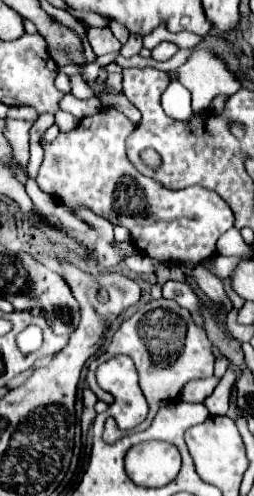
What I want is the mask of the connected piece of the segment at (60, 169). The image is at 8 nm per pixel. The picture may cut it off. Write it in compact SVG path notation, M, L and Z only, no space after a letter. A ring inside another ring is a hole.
M107 107L91 117L81 119L75 129L67 133L59 133L53 139L53 143L45 143L41 139L41 147L45 151L45 159L37 175L37 183L41 191L45 191L51 197L57 197L67 209L77 207L77 203L81 203L81 207L89 207L89 211L93 211L95 215L101 215L105 219L109 217L113 225L127 227L131 231L131 237L137 249L163 263L179 265L185 261L191 261L191 263L207 261L211 255L215 255L217 239L233 227L231 207L215 191L209 191L205 187L195 185L195 187L185 187L181 191L169 191L161 183L151 181L143 177L141 173L137 173L133 165L129 163L129 159L125 157L125 139L135 130L136 126L117 109Z

